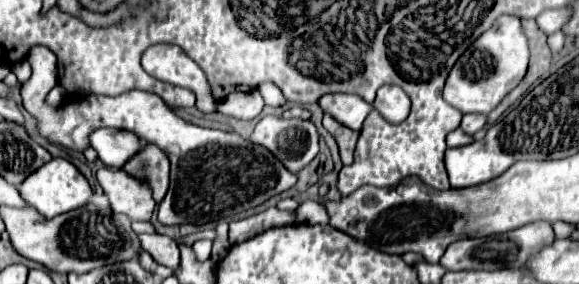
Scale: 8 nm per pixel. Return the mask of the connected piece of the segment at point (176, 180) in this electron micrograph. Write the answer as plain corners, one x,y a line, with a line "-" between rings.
34,47
28,53
28,63
32,75
20,87
22,105
36,119
38,133
44,141
74,151
86,151
94,129
114,127
136,133
142,141
158,145
168,155
170,189
158,207
158,219
164,225
200,225
214,219
230,219
262,205
296,183
296,175
288,173
266,147
250,143
238,133
186,123
154,93
128,91
118,97
80,95
64,99
60,107
52,107
46,103
46,95
58,83
56,55
48,47

